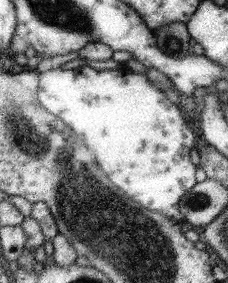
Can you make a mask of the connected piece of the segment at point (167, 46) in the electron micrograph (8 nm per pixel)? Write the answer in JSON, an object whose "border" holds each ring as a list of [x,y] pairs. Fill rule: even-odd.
{"border":[[[171,22],[171,24],[165,24],[163,28],[157,28],[157,30],[153,28],[151,32],[155,34],[159,50],[163,50],[167,56],[183,58],[191,52],[193,42],[191,42],[191,36],[189,36],[185,24]]]}

